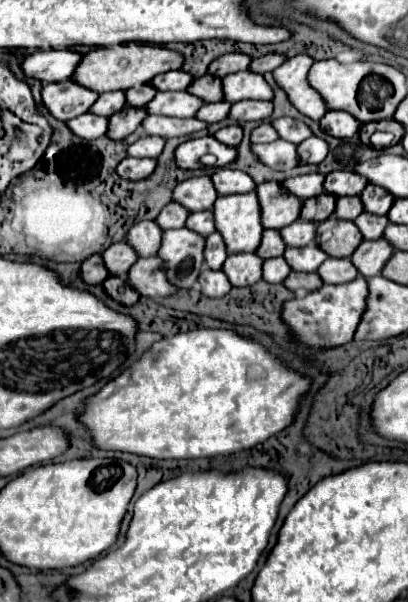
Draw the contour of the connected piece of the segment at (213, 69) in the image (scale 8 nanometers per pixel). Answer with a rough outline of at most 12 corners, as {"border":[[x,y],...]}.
{"border":[[242,52],[216,58],[208,74],[224,78],[226,74],[246,70],[252,58]]}

